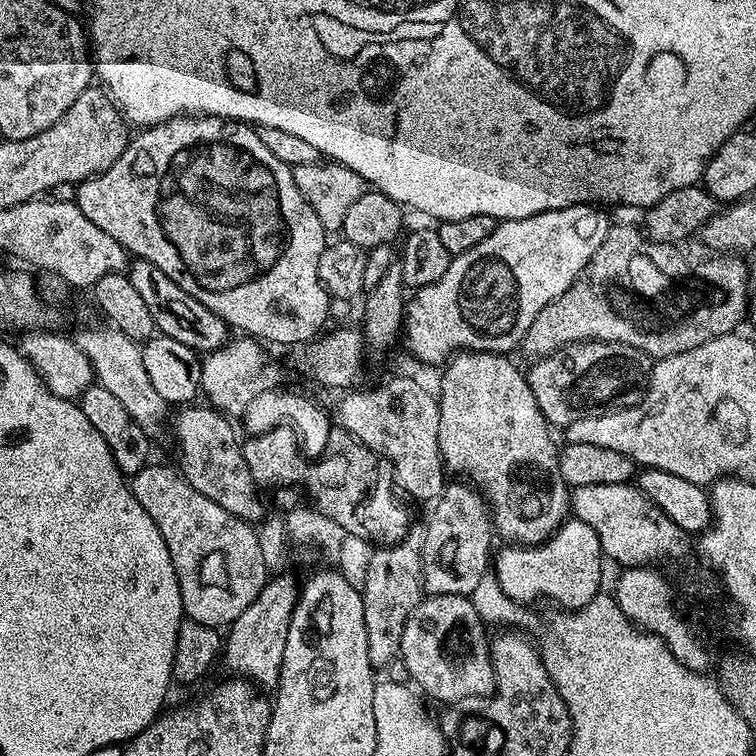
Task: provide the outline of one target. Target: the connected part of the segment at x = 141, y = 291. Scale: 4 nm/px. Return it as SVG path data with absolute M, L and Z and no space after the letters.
M136 258L131 261L127 276L130 282L134 282L138 295L145 300L150 310L150 318L154 318L159 335L169 336L177 342L182 342L183 346L192 348L197 354L213 352L228 343L230 329L224 320L218 318L214 310L202 306L198 298L186 294L186 290L182 290L182 286L178 286L174 278L166 278L166 274L158 270L158 266Z

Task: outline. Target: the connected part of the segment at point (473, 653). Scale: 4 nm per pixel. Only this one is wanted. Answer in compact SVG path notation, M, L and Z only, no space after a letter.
M428 596L421 599L402 630L399 659L406 662L406 670L412 675L411 683L425 697L433 696L444 704L460 704L475 696L488 698L496 691L489 636L484 619L469 597Z

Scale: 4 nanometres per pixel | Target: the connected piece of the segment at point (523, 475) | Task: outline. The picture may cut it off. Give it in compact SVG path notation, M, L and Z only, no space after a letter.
M462 352L443 365L438 391L438 446L447 471L467 478L482 493L493 529L513 545L531 546L548 540L569 519L570 489L562 478L560 448L552 441L553 429L534 402L527 375L508 359L512 358L498 352Z

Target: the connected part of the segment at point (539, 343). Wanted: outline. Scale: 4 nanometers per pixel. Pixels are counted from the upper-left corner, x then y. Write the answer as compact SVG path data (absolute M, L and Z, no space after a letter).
M613 223L602 246L594 250L594 258L586 262L570 290L554 298L554 302L550 302L550 306L543 308L538 318L530 322L530 330L526 330L522 349L526 355L532 356L533 361L554 354L567 344L577 344L583 340L605 340L611 344L634 346L653 358L682 354L686 350L694 350L694 346L702 346L702 342L710 342L710 338L737 331L741 327L739 324L745 323L750 297L750 268L740 261L743 259L739 255L717 255L712 258L716 260L706 261L700 272L683 276L680 273L681 249L671 244L659 244L639 227L636 228Z

